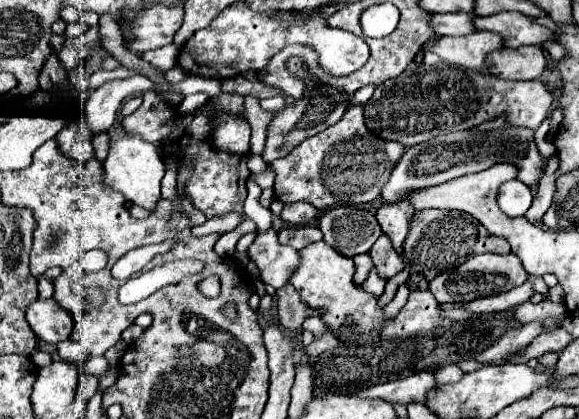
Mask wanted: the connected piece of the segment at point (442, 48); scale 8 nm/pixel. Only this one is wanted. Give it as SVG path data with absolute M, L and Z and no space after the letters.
M475 31L465 37L433 37L425 51L437 53L445 63L481 71L487 67L487 55L505 47L503 37L491 31Z

